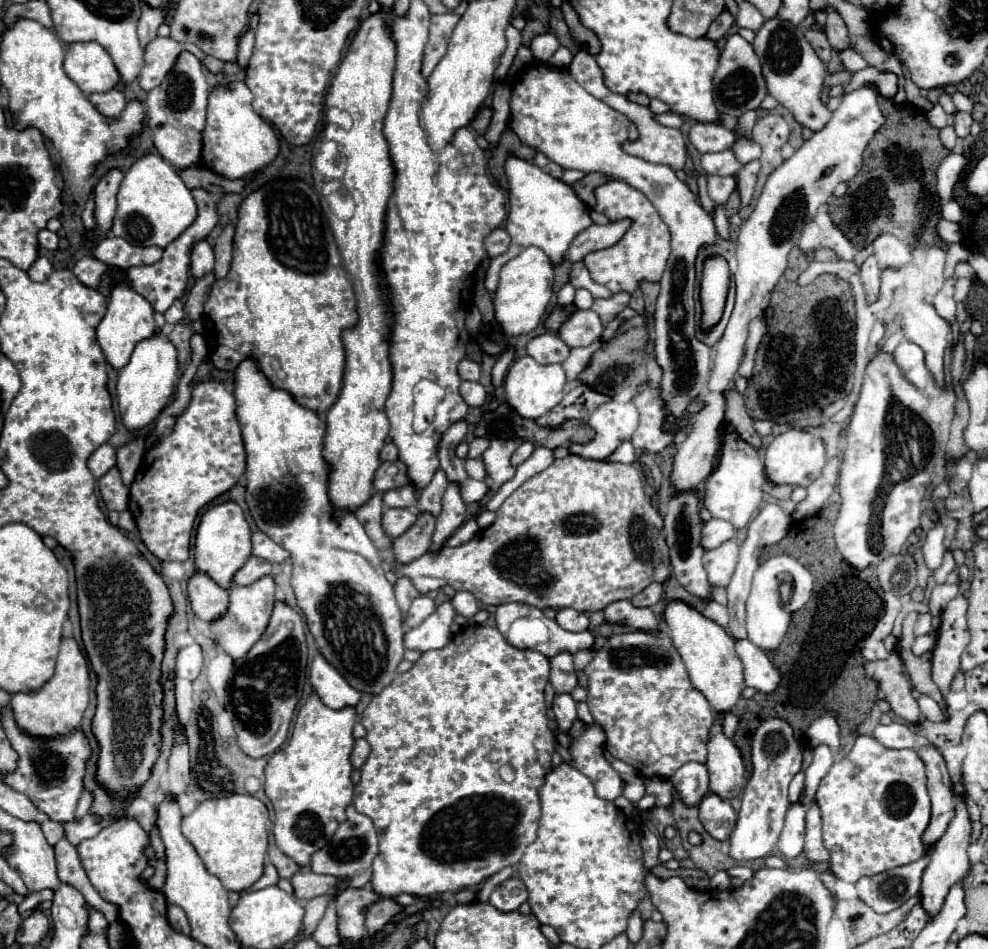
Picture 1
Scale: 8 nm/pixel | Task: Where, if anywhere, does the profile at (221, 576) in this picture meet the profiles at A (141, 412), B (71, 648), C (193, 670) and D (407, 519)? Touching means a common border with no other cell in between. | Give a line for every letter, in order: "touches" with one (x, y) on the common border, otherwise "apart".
A: apart
B: apart
C: apart
D: apart

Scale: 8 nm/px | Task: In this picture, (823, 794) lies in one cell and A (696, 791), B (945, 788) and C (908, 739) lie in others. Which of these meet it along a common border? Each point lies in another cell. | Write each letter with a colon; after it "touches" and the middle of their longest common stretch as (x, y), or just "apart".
A: apart
B: touches (928, 794)
C: touches (884, 745)

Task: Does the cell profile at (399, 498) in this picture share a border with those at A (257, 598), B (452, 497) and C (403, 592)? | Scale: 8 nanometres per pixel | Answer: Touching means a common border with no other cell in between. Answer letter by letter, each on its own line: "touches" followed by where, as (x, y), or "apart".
A: apart
B: apart
C: apart

